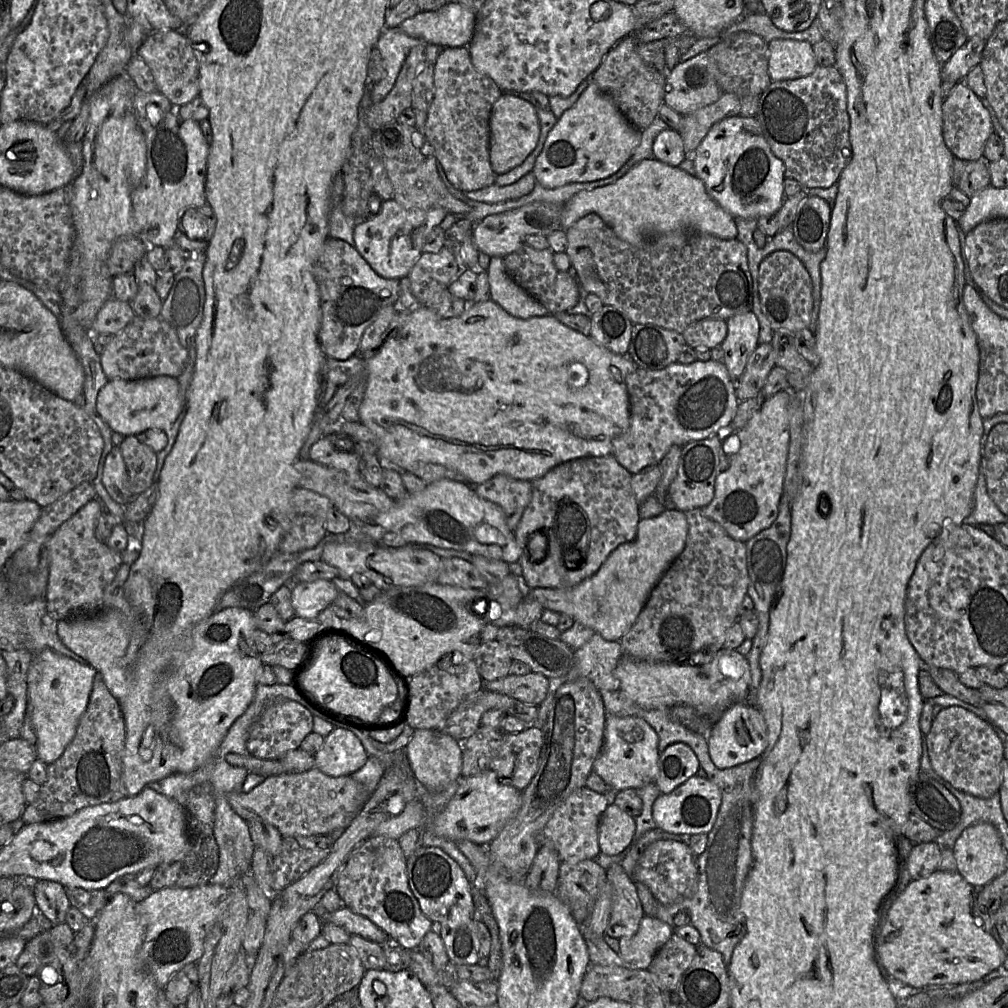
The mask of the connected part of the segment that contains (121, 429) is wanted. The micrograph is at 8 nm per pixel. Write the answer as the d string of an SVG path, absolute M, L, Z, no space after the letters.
M170 376L140 380L110 380L100 390L97 411L111 431L124 437L137 436L149 429L164 431L174 424L183 409L179 383Z

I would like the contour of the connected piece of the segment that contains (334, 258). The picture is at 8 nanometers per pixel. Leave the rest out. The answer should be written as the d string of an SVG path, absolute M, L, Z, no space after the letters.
M327 238L314 265L320 292L321 324L318 340L328 358L347 360L358 353L366 328L388 305L398 305L399 280L379 276L355 246L344 240Z

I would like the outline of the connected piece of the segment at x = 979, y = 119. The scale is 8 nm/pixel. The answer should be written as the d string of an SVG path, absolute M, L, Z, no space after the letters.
M964 81L956 83L942 104L942 135L953 156L966 161L982 159L986 141L993 132L990 115L980 98Z

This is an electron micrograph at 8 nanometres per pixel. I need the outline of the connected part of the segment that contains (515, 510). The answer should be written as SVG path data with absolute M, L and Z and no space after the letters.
M497 475L473 487L478 496L502 508L508 527L515 531L532 498L531 481Z

